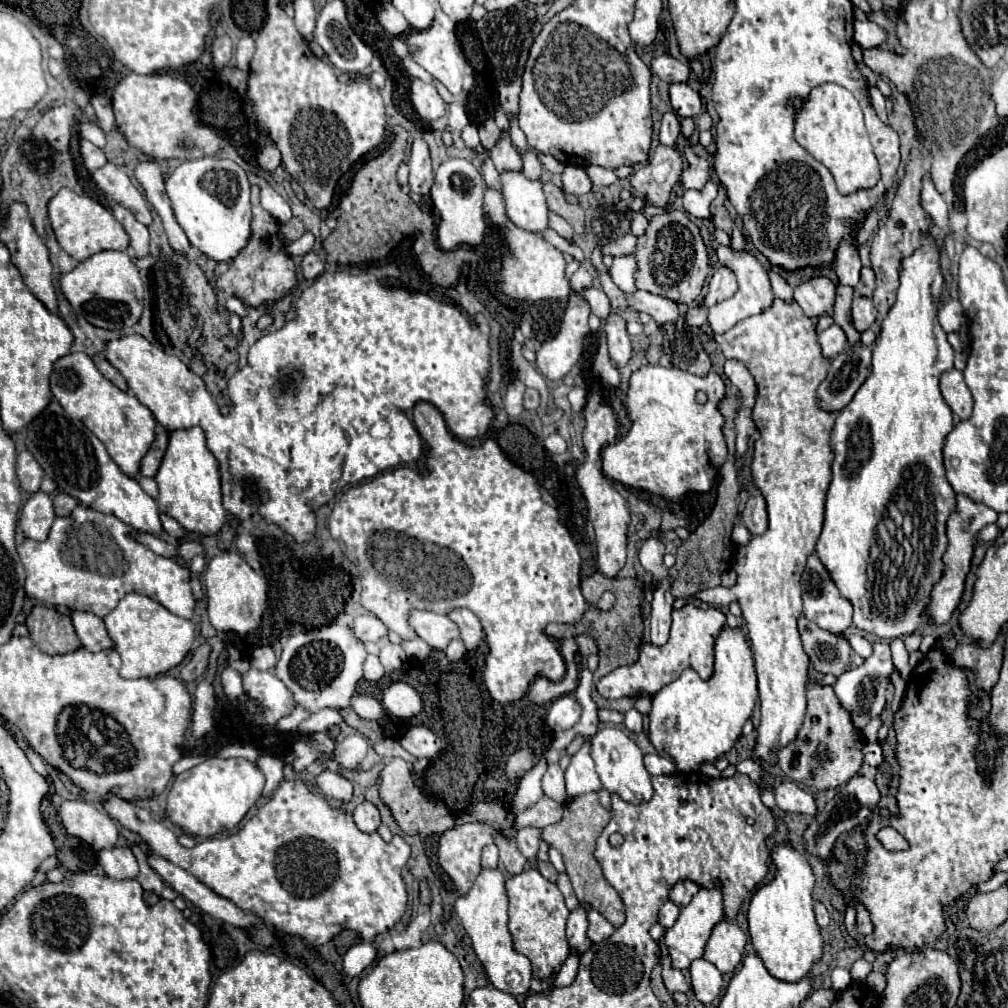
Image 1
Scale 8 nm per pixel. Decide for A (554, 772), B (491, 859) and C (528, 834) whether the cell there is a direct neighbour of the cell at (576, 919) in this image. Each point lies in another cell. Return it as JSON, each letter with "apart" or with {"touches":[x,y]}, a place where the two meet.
{"A":"apart","B":"apart","C":"apart"}

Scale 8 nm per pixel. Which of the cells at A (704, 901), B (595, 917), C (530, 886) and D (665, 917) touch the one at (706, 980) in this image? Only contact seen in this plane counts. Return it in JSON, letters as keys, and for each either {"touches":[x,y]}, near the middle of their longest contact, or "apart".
{"A":{"touches":[692,961]},"B":"apart","C":"apart","D":"apart"}

